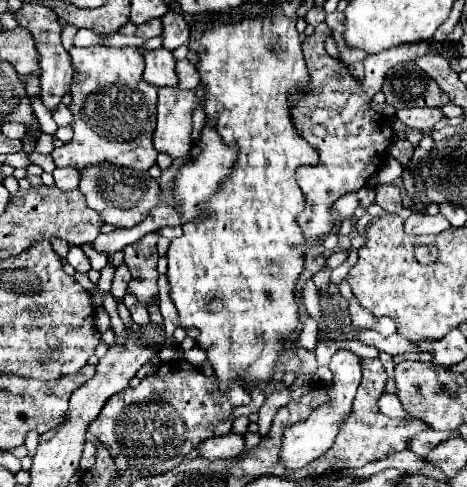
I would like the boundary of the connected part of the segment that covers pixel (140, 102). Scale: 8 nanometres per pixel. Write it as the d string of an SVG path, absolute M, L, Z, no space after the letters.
M74 47L70 51L72 65L76 69L72 79L72 105L70 111L74 113L74 139L68 145L52 151L52 159L56 167L76 167L82 169L84 165L98 165L98 163L112 163L118 167L130 167L136 171L148 171L156 163L156 149L152 145L152 133L156 129L156 99L158 89L142 81L144 71L144 57L136 47Z

